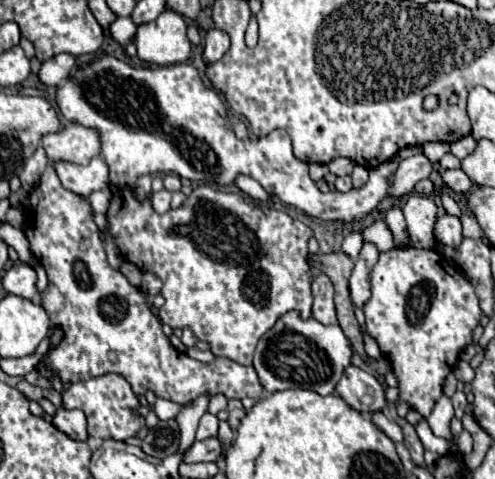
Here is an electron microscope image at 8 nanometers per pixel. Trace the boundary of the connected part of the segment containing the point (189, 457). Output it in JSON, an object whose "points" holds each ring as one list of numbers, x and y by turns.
{"points":[[208,438,202,442,194,442,192,448,184,454,184,462,214,462,222,452,218,438]]}

